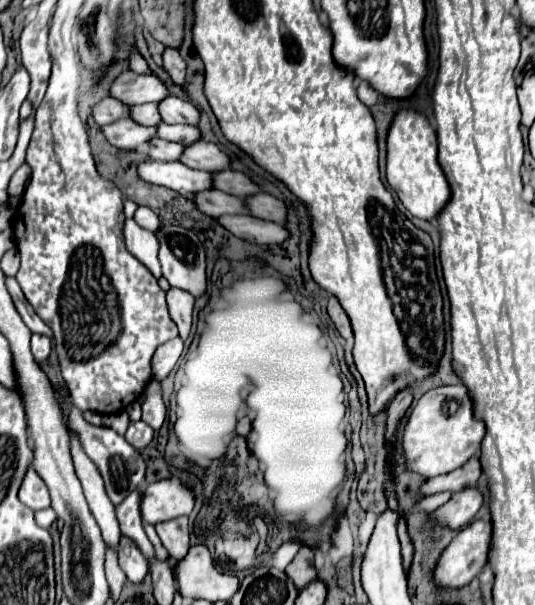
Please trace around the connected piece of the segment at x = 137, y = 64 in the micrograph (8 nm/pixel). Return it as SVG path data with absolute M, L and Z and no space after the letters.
M130 54L130 68L134 70L134 72L138 72L138 74L150 74L152 70L148 68L148 64L146 64L146 60L140 56L140 54Z

